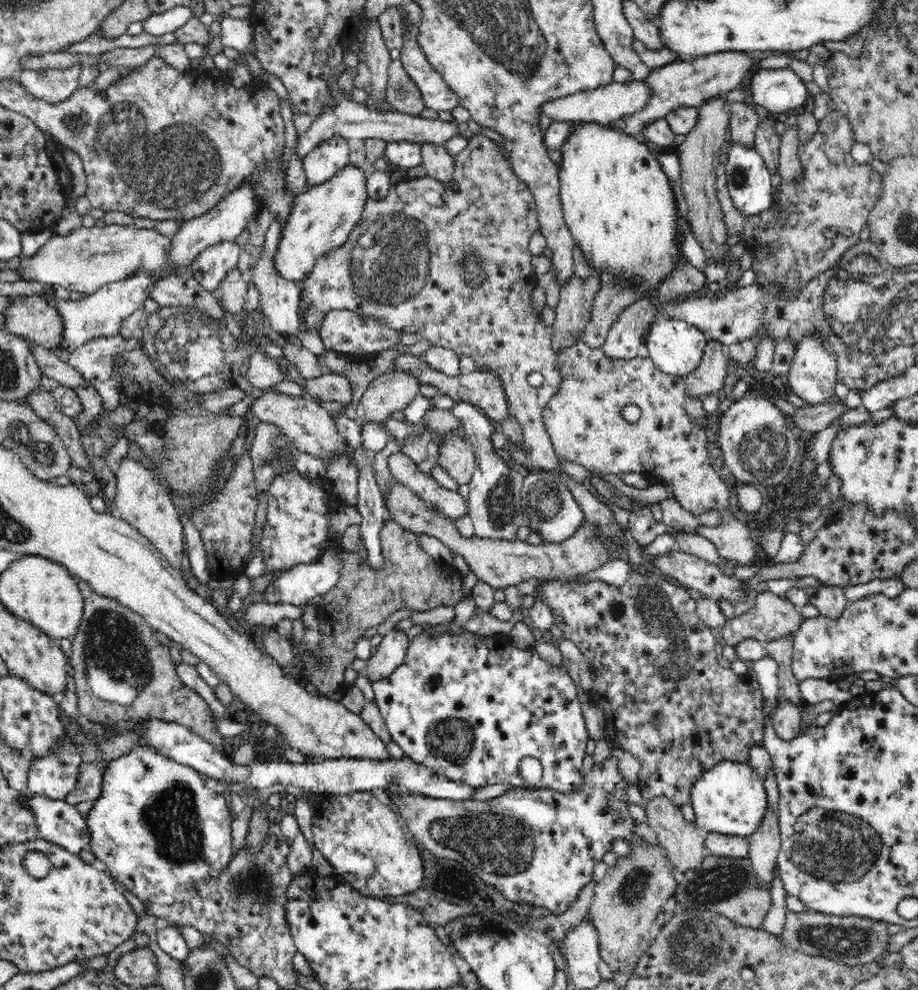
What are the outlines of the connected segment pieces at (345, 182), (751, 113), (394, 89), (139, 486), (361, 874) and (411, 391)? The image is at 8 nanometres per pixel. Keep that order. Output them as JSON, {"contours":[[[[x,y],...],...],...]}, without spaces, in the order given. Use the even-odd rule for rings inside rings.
{"contours":[[[[348,163],[324,184],[311,187],[297,195],[291,217],[282,229],[274,256],[276,271],[288,281],[304,279],[314,268],[316,260],[325,253],[340,248],[353,228],[360,222],[364,206],[369,199],[367,189],[368,168],[359,168]]],[[[734,103],[731,105],[729,120],[730,140],[736,144],[753,146],[759,122],[760,117],[755,111],[754,104]]],[[[400,59],[391,61],[388,67],[385,100],[391,110],[412,116],[420,116],[425,107],[420,89],[410,79]]],[[[128,456],[120,460],[120,467],[115,476],[116,492],[112,501],[121,514],[120,518],[139,530],[139,533],[148,538],[160,554],[167,558],[168,563],[180,571],[184,560],[184,529],[178,507],[171,499],[172,496],[160,487],[150,470]]],[[[360,791],[346,794],[319,795],[314,803],[311,830],[314,843],[322,855],[330,863],[338,879],[346,879],[350,888],[362,895],[384,899],[414,894],[422,888],[424,867],[420,847],[406,840],[406,836],[398,824],[396,812],[382,798],[376,797],[372,791]]],[[[394,368],[390,369],[388,374],[376,378],[370,387],[368,387],[360,398],[360,406],[364,410],[364,418],[360,424],[366,425],[368,422],[384,423],[394,412],[402,411],[416,396],[419,395],[420,383],[416,377],[398,373]]]]}

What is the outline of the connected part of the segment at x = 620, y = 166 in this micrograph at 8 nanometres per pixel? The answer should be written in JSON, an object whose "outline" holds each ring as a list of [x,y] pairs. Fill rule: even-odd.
{"outline":[[[578,122],[574,128],[575,132],[561,146],[562,162],[558,165],[560,200],[562,201],[563,217],[569,228],[569,233],[572,235],[575,244],[578,244],[578,248],[586,254],[586,258],[588,258],[588,262],[594,268],[597,276],[610,274],[611,278],[615,278],[613,282],[623,280],[623,282],[627,282],[625,286],[642,292],[640,295],[653,294],[659,287],[658,284],[662,280],[666,280],[666,276],[672,274],[678,268],[680,258],[683,256],[682,247],[680,247],[680,241],[678,241],[680,235],[678,235],[678,215],[676,215],[676,193],[674,193],[674,189],[670,189],[668,175],[655,158],[654,149],[640,138],[625,134],[602,123]]]}

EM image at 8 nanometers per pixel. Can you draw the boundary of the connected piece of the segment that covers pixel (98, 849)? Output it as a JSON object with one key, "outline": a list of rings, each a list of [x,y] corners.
{"outline":[[[133,746],[128,754],[124,754],[117,759],[111,760],[106,764],[106,770],[102,776],[102,795],[94,801],[87,818],[88,829],[91,831],[90,849],[96,858],[107,866],[107,872],[115,882],[117,887],[124,887],[132,894],[136,895],[142,902],[150,901],[160,903],[160,905],[169,905],[177,899],[185,899],[186,892],[197,883],[205,883],[206,880],[218,876],[222,870],[231,862],[233,854],[232,843],[232,822],[233,816],[228,810],[228,804],[224,796],[215,793],[212,789],[206,787],[205,776],[192,767],[184,766],[171,758],[162,756],[156,749],[148,746]]]}

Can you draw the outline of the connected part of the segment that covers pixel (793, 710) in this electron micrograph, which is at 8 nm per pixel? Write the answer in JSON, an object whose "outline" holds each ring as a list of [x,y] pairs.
{"outline":[[[782,700],[776,703],[776,708],[772,714],[772,726],[776,734],[786,742],[790,740],[801,740],[804,731],[802,727],[802,703],[799,700]]]}

